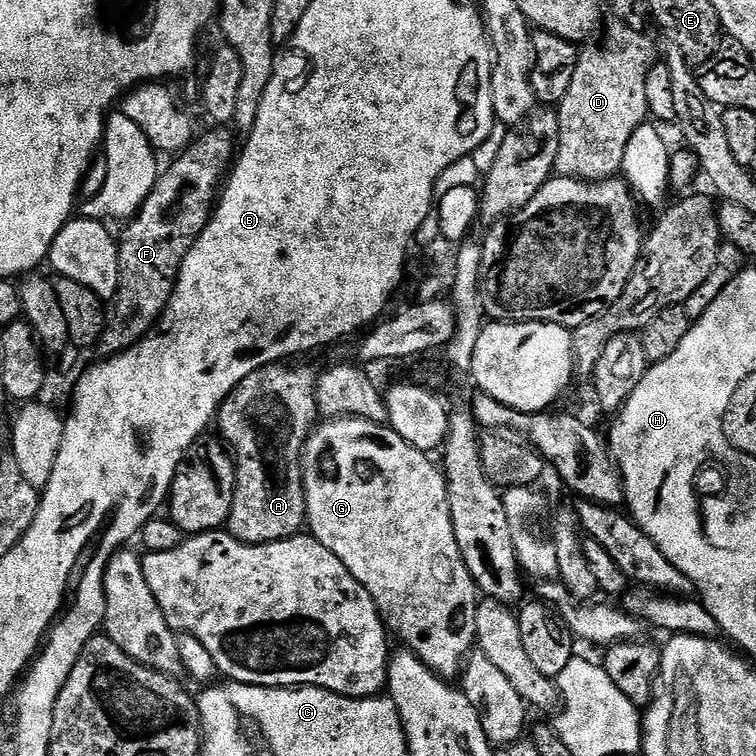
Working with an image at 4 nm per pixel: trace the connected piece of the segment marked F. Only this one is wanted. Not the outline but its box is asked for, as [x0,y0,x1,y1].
[98,126,238,357]

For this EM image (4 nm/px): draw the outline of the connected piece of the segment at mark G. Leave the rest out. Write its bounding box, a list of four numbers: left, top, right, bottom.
[304,416,478,682]

